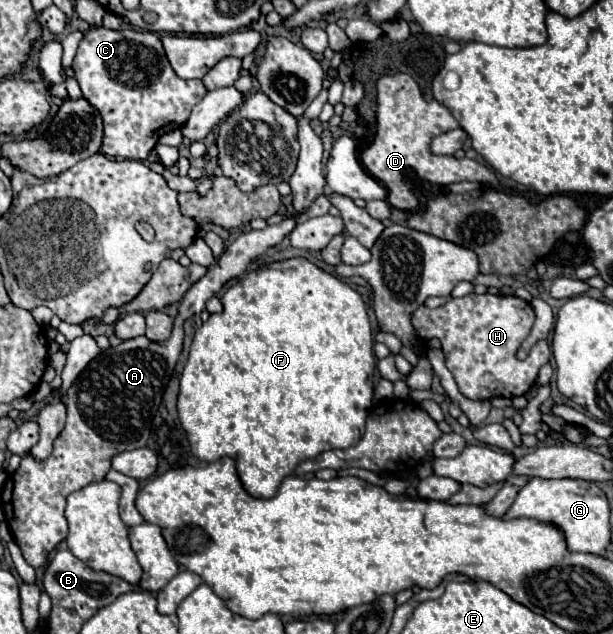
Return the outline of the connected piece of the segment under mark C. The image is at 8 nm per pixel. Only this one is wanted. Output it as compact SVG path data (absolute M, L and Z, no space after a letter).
M90 28L80 40L78 52L72 62L74 78L82 88L82 98L90 102L90 106L104 120L104 138L102 152L112 158L130 158L130 160L146 160L150 150L156 146L158 138L170 130L180 128L190 110L204 98L206 88L202 80L182 80L172 70L162 42L154 32L136 32L136 44L128 40L120 30L110 28Z

